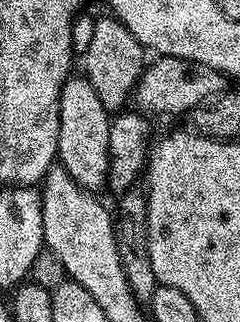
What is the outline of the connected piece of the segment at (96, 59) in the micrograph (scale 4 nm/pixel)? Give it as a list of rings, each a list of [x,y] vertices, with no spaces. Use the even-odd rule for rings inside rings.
[[[114,16],[106,17],[95,18],[93,40],[89,44],[89,52],[81,56],[82,73],[89,80],[89,84],[93,84],[93,92],[97,92],[97,97],[100,98],[101,104],[105,104],[108,112],[119,112],[126,107],[123,106],[126,102],[132,101],[135,86],[143,74],[145,47],[135,39],[133,32],[129,32],[124,22]]]

